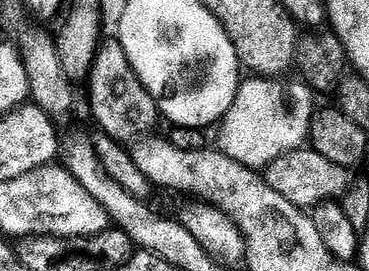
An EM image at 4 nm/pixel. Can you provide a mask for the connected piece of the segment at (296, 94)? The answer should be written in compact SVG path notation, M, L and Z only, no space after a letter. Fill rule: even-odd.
M255 77L250 83L241 83L235 102L231 105L230 112L224 119L220 127L220 136L217 147L231 159L238 160L243 166L248 166L255 170L265 169L273 161L281 159L285 154L293 150L301 149L309 139L310 124L316 113L315 93L312 88L305 83L296 82L292 92L294 114L288 114L288 118L282 118L282 128L262 128L260 120L262 114L260 110L272 110L272 106L282 110L280 104L281 92L272 92L272 87L276 84L273 79ZM286 126L286 128L284 128Z

